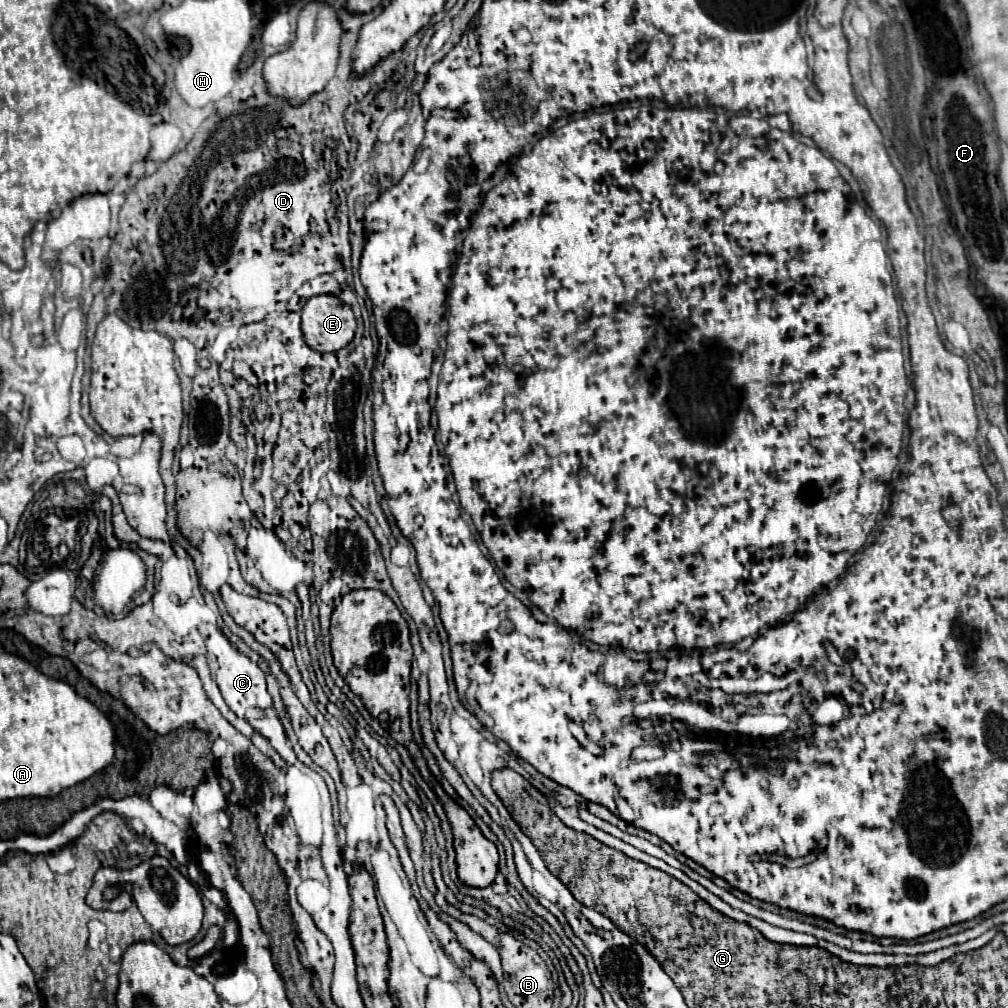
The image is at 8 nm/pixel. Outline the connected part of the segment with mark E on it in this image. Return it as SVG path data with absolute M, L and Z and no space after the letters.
M313 296L303 306L301 330L311 350L337 352L353 340L355 316L353 310L337 296Z

